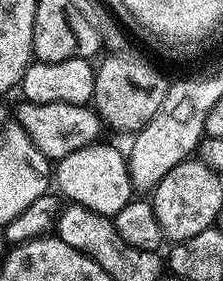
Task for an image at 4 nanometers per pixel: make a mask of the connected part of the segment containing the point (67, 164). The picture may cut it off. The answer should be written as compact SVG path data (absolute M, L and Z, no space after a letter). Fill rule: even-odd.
M104 141L75 149L75 153L67 153L67 157L56 160L55 187L58 187L56 190L69 203L78 203L95 213L110 217L119 213L119 209L123 209L123 205L127 205L135 195L135 188L129 180L129 165L122 148L120 151Z

